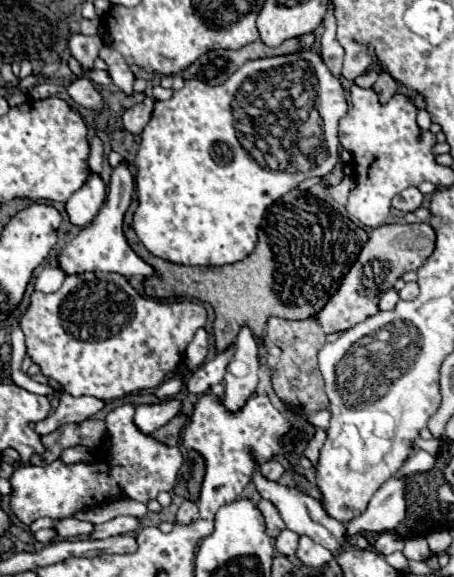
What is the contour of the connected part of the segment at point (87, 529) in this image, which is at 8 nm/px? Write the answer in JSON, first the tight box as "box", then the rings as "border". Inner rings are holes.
{"box":[55,517,93,539],"border":[[[73,517],[59,521],[59,525],[55,529],[57,529],[57,535],[61,539],[67,539],[67,537],[89,537],[93,533],[93,525],[91,523],[77,521]]]}

